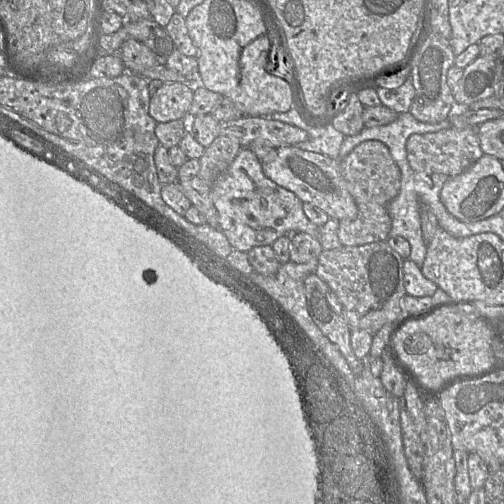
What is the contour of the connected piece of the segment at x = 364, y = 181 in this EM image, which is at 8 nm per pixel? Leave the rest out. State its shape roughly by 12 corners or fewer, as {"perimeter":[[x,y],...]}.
{"perimeter":[[377,140],[338,160],[358,212],[343,246],[387,241],[401,172]]}

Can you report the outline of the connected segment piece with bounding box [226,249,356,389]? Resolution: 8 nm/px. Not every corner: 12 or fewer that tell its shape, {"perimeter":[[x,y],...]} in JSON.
{"perimeter":[[247,252],[226,260],[300,325],[354,389],[356,374],[308,311],[304,281],[318,258],[290,260],[272,276],[258,273]]}

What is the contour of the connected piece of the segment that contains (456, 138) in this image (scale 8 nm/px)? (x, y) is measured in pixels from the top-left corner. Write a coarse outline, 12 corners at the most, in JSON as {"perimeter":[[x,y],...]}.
{"perimeter":[[477,127],[413,134],[415,172],[461,174],[484,155]]}

